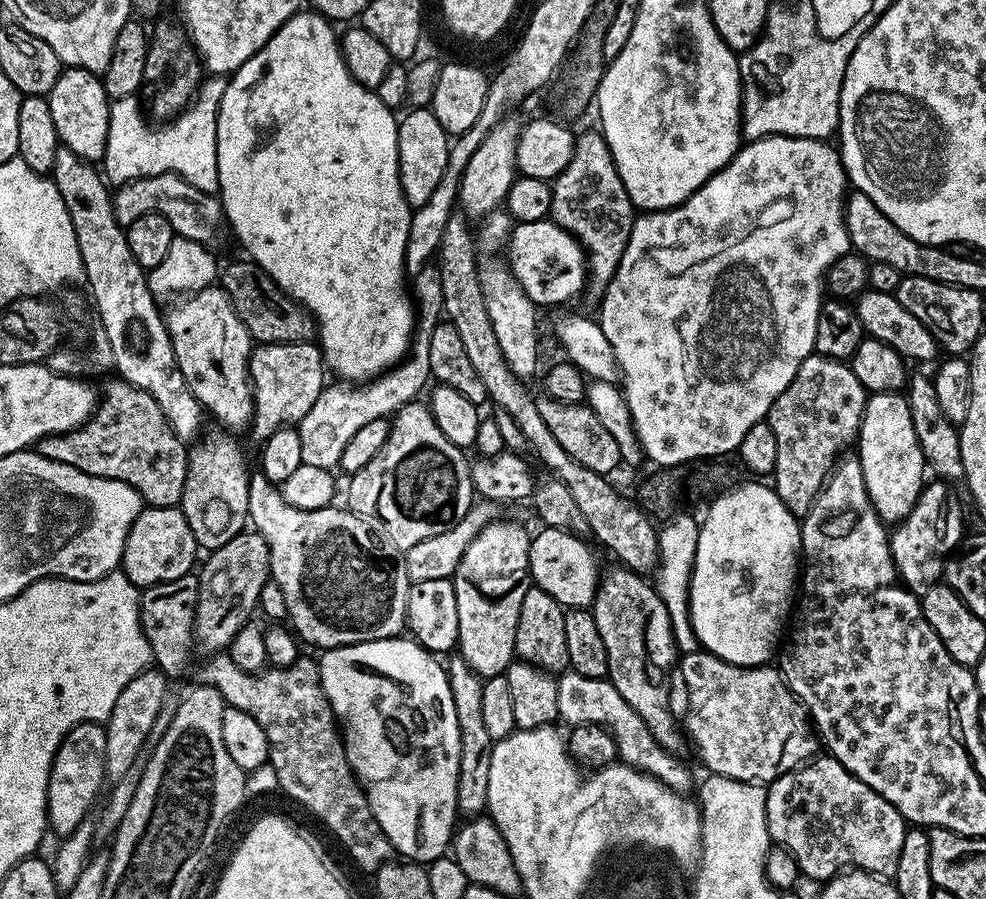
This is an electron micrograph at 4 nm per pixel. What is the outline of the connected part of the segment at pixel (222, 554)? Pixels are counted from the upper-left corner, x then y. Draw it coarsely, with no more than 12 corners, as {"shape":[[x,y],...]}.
{"shape":[[245,530],[207,556],[195,649],[225,651],[270,578],[269,546]]}

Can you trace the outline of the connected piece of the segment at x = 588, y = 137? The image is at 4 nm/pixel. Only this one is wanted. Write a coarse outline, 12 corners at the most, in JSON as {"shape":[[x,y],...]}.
{"shape":[[580,132],[551,181],[603,297],[638,215],[603,132]]}

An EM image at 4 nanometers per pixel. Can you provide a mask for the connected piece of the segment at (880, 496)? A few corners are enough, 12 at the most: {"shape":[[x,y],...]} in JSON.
{"shape":[[869,395],[858,459],[885,525],[914,510],[926,483],[910,406]]}

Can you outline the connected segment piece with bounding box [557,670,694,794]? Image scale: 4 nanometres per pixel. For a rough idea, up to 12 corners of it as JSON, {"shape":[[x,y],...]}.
{"shape":[[565,671],[559,719],[599,724],[619,759],[674,792],[693,789],[608,679]]}

